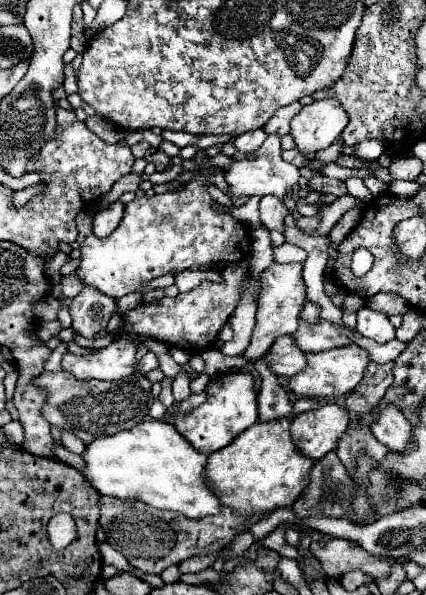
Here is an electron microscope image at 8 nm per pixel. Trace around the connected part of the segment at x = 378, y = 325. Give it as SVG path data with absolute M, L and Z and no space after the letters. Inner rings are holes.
M369 306L357 310L357 332L379 344L385 344L395 338L395 328L391 326L387 314L377 312Z

